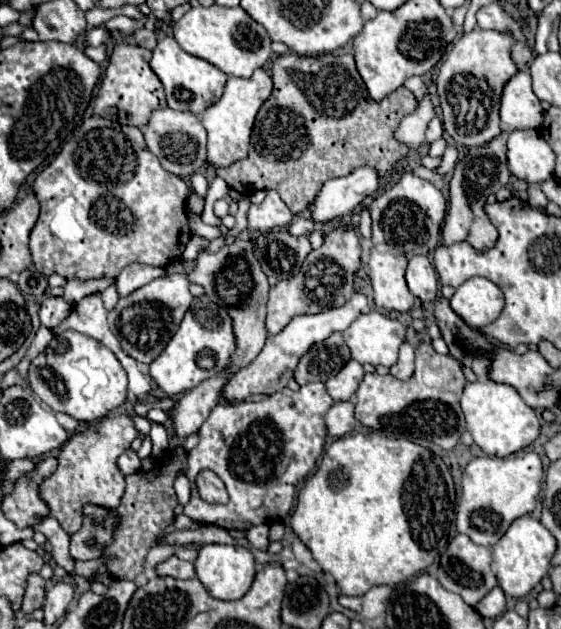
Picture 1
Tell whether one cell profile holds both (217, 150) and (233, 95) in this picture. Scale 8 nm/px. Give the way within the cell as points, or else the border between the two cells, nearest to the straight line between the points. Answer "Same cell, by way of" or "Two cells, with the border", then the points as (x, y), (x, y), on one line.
Same cell, by way of (219, 139)

